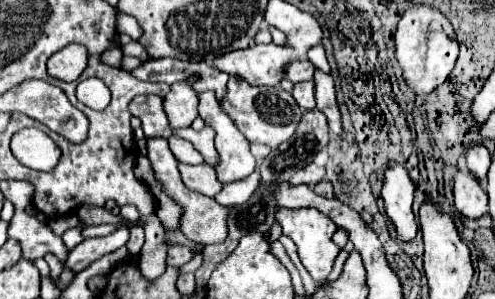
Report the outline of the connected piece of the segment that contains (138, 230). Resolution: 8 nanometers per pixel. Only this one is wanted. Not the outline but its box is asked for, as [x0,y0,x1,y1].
[127,225,145,255]

